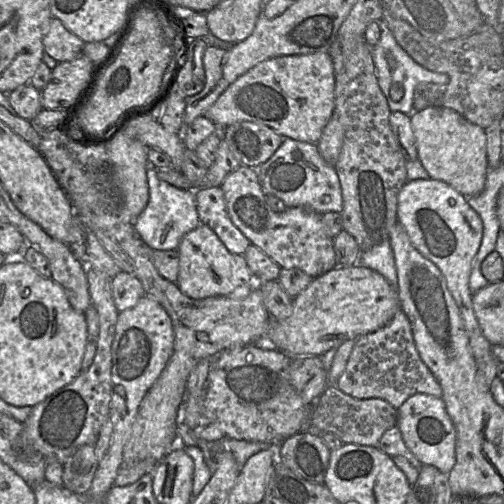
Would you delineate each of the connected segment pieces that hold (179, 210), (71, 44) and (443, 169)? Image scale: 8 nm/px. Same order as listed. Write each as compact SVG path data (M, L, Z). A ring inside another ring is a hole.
M149 164L146 175L149 200L145 209L134 220L134 228L151 249L176 250L182 238L201 224L196 208L195 192L177 188L159 179L157 169Z
M53 17L43 44L45 52L59 63L72 61L82 55L85 42Z
M427 107L413 111L410 120L418 159L429 177L447 183L464 196L480 195L485 187L487 172L484 129L446 107Z

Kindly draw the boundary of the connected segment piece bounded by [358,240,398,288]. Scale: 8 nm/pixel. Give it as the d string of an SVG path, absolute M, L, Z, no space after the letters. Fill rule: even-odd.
M388 240L373 246L369 250L361 251L358 264L379 272L396 288L397 270L393 250Z

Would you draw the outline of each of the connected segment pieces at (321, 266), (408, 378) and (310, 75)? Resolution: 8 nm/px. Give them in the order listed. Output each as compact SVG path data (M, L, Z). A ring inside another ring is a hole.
M245 165L239 166L224 179L221 189L228 215L233 224L249 239L251 244L257 246L281 268L298 268L312 278L317 278L337 267L333 238L326 232L322 222L323 214L302 207L287 207L283 212L273 211L266 201L256 168Z
M402 309L386 326L357 338L346 368L335 385L354 398L380 398L396 409L416 393L442 397L441 385L422 361L411 323Z
M329 52L304 55L287 55L267 59L237 78L206 111L207 118L219 128L230 124L249 121L263 124L275 130L284 138L317 144L323 129L334 113L335 75Z

